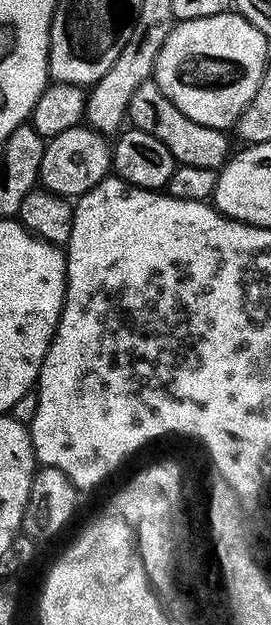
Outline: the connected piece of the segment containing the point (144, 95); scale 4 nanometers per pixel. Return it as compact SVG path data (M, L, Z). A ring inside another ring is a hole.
M155 80L143 82L130 96L127 121L135 129L150 132L176 157L177 163L182 166L198 166L216 170L224 165L230 157L228 150L228 134L223 130L215 130L209 126L198 124L190 120L190 116L183 114L179 108L160 91L160 86Z

